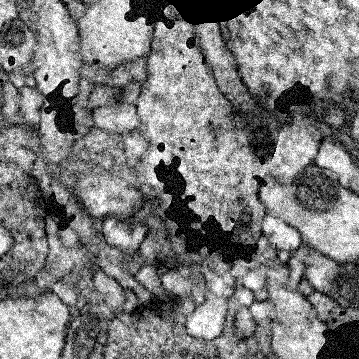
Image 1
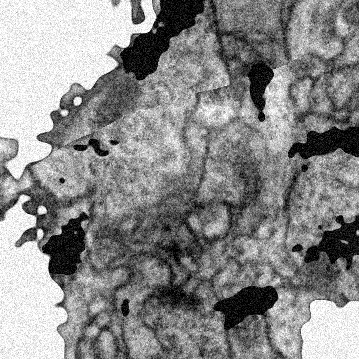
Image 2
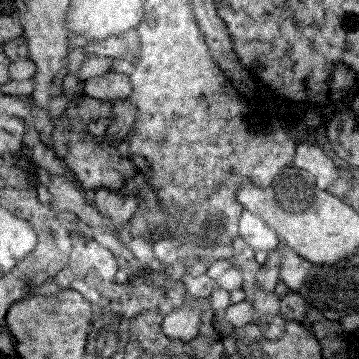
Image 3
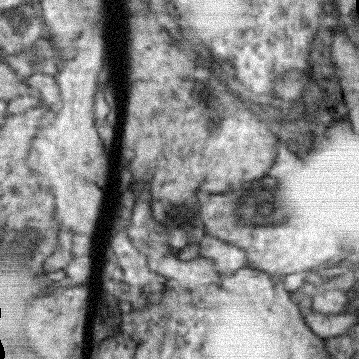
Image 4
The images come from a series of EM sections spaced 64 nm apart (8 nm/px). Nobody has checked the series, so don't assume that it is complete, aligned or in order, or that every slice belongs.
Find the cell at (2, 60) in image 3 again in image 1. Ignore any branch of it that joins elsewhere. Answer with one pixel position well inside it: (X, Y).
(11, 98)

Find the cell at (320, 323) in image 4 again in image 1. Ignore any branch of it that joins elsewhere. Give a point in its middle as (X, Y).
(324, 304)

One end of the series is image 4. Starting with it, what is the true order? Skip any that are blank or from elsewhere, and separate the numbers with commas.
4, 2, 1, 3

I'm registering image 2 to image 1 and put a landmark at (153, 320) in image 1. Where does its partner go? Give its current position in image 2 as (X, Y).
(180, 310)

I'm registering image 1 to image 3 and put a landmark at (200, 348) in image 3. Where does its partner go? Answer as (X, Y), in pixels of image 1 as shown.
(223, 347)

